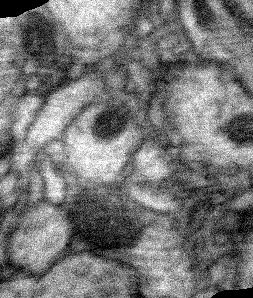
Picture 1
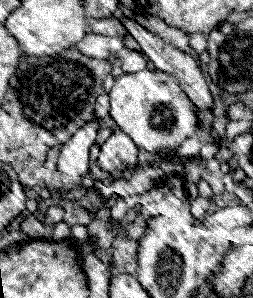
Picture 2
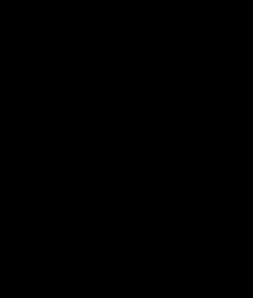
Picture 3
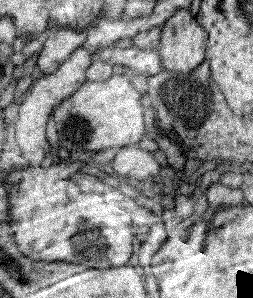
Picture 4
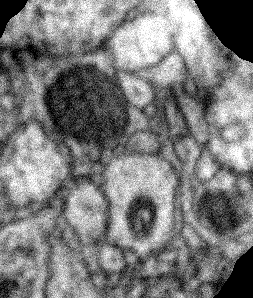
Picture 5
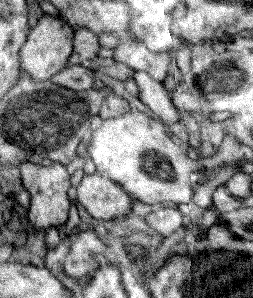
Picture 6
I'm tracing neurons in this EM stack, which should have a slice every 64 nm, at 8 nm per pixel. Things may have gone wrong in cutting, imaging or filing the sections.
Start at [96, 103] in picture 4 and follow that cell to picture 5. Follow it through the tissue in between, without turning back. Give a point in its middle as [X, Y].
[132, 183]

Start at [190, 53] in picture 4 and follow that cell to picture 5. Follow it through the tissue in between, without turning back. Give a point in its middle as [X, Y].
[146, 41]

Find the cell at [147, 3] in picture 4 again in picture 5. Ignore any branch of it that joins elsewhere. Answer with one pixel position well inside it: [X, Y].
[171, 75]

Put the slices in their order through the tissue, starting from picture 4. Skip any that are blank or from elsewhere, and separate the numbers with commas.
4, 1, 2, 6, 5

